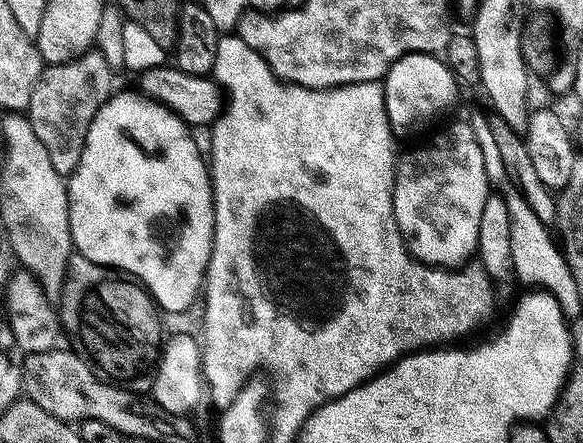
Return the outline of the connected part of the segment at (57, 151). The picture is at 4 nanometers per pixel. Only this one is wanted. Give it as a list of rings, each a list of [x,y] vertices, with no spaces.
[[[98,50],[85,52],[72,62],[43,67],[32,90],[28,115],[36,136],[44,142],[44,150],[48,150],[48,158],[52,158],[52,166],[56,166],[56,174],[69,178],[80,166],[88,126],[92,126],[92,118],[96,118],[100,106],[110,99],[113,84],[114,72]]]

